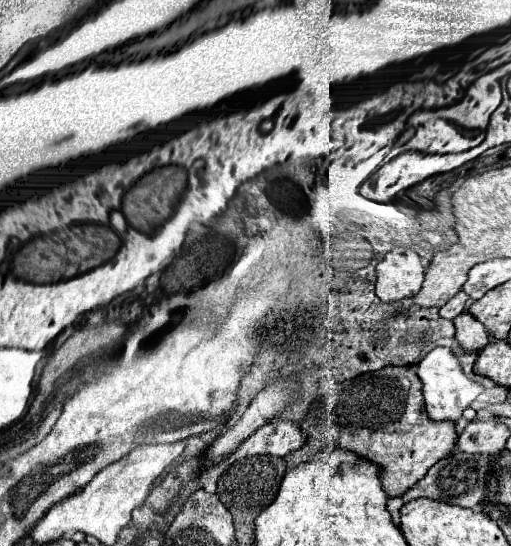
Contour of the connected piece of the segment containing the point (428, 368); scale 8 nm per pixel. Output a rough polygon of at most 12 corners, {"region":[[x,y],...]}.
{"region":[[450,348],[418,364],[426,414],[456,422],[484,390]]}

